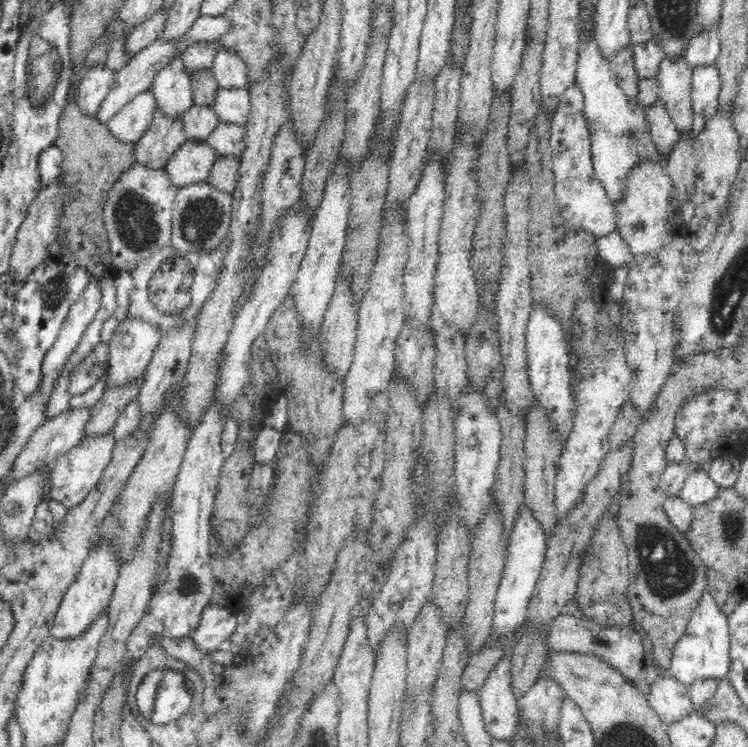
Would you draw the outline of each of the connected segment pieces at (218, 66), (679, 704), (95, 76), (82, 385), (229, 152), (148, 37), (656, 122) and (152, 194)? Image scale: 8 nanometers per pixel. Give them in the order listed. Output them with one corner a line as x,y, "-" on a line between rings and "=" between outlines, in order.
220,45
211,66
219,88
248,87
248,69
236,51
=
659,676
652,683
647,697
649,706
665,726
678,722
695,711
689,687
670,676
=
106,64
85,68
76,91
76,103
86,115
95,118
97,108
106,100
106,94
114,86
114,75
=
100,340
100,342
86,355
81,363
75,368
75,371
69,376
67,389
72,396
84,394
86,390
90,390
100,376
104,374
104,370
109,366
109,346
=
221,120
215,131
207,138
206,143
219,156
239,157
245,147
245,126
=
158,10
152,17
149,17
143,24
134,27
132,34
123,41
124,50
129,56
138,54
140,50
150,46
159,38
160,32
163,32
166,22
168,22
170,11
=
660,100
650,106
646,110
646,114
650,138
656,150
663,156
663,162
672,152
672,148
676,146
676,142
681,138
681,134
=
137,160
111,186
103,208
103,225
108,233
111,265
116,272
131,273
140,260
171,246
173,204
178,191
165,168
150,168

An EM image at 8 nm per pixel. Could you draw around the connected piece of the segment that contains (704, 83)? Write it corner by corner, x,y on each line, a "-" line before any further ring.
715,64
690,66
692,75
693,133
698,133
718,110
721,78

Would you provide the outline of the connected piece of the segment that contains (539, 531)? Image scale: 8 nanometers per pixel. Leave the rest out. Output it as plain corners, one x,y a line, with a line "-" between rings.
525,503
519,508
518,518
509,534
505,568
495,598
492,630
496,631
498,637
513,635
517,628
526,622
529,615
528,605
538,583
547,551
546,533
536,521
534,512

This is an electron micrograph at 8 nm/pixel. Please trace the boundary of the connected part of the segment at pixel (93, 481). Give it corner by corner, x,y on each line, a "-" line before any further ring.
110,431
106,435
86,439
72,451
62,454
52,467
50,497
68,510
79,506
95,488
110,465
116,444
114,432

